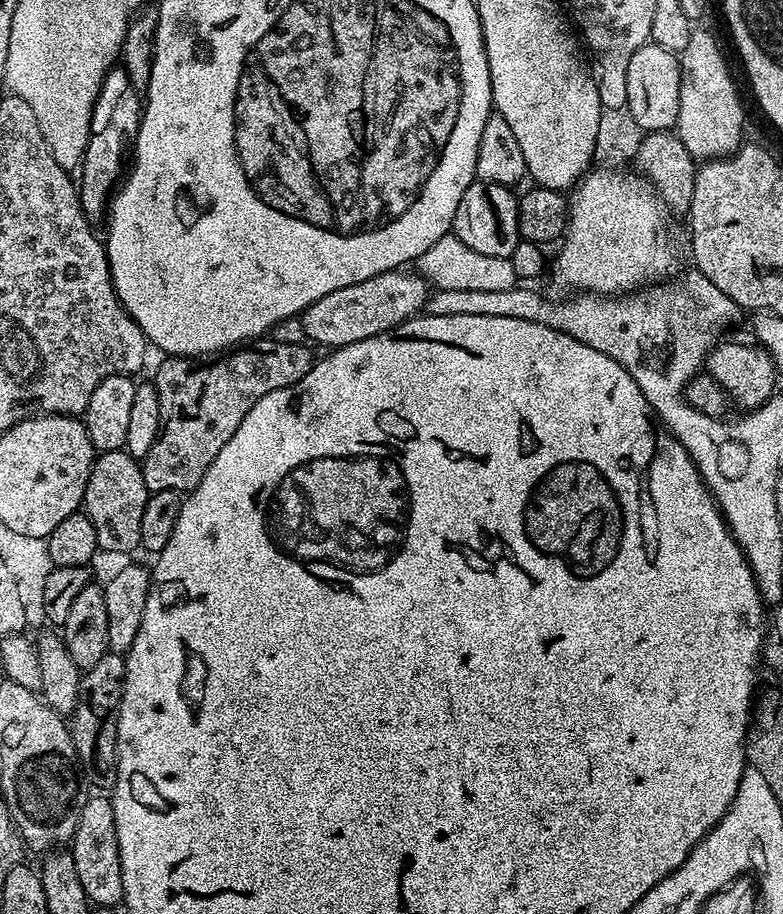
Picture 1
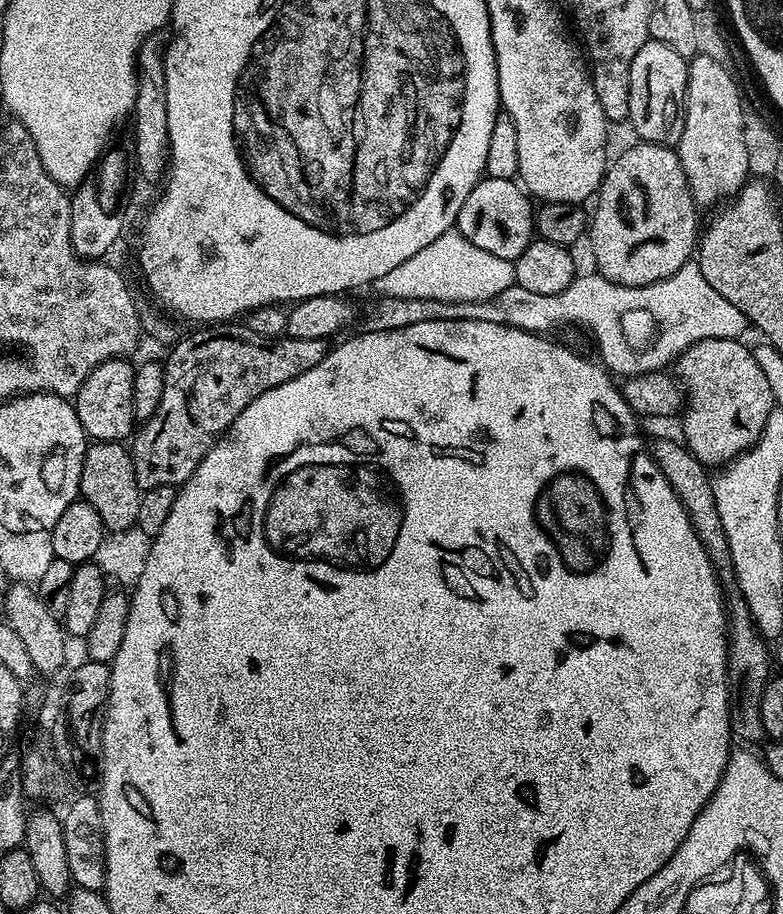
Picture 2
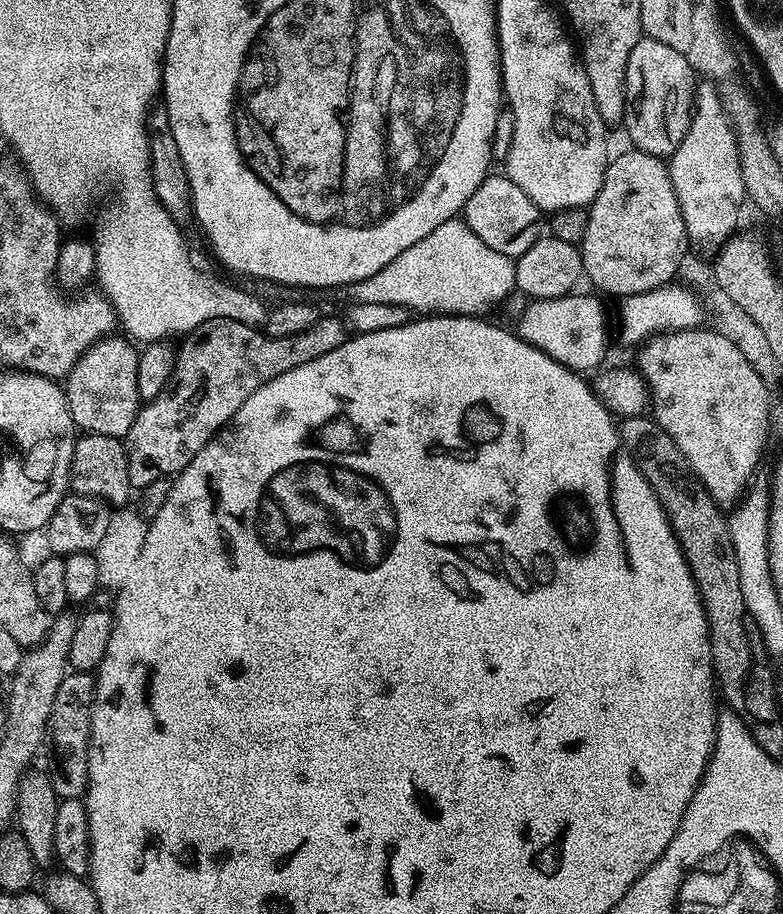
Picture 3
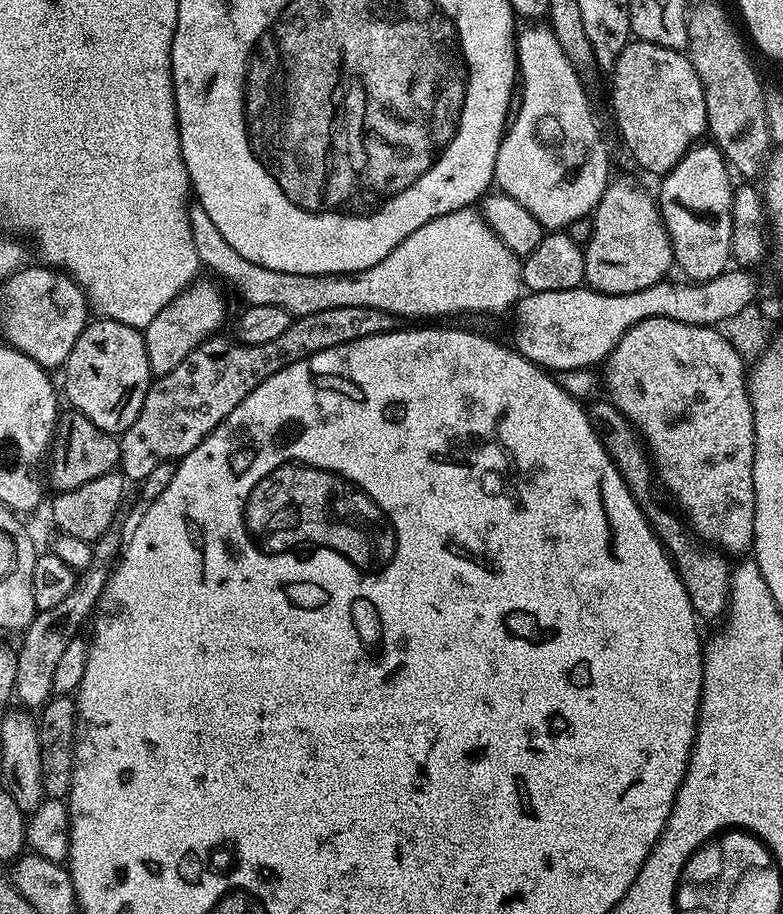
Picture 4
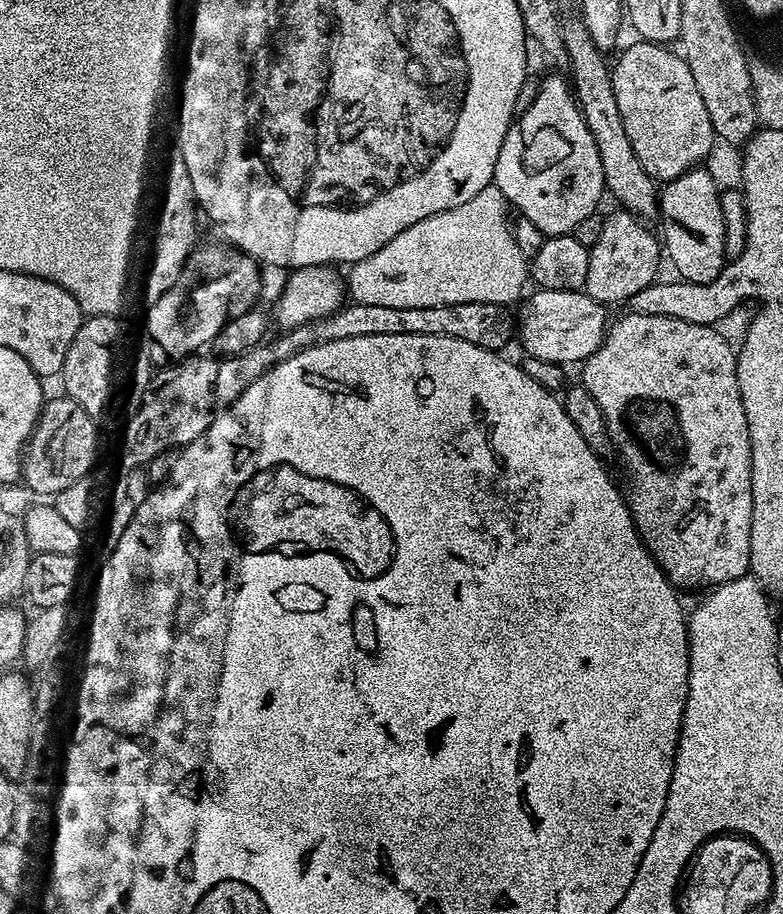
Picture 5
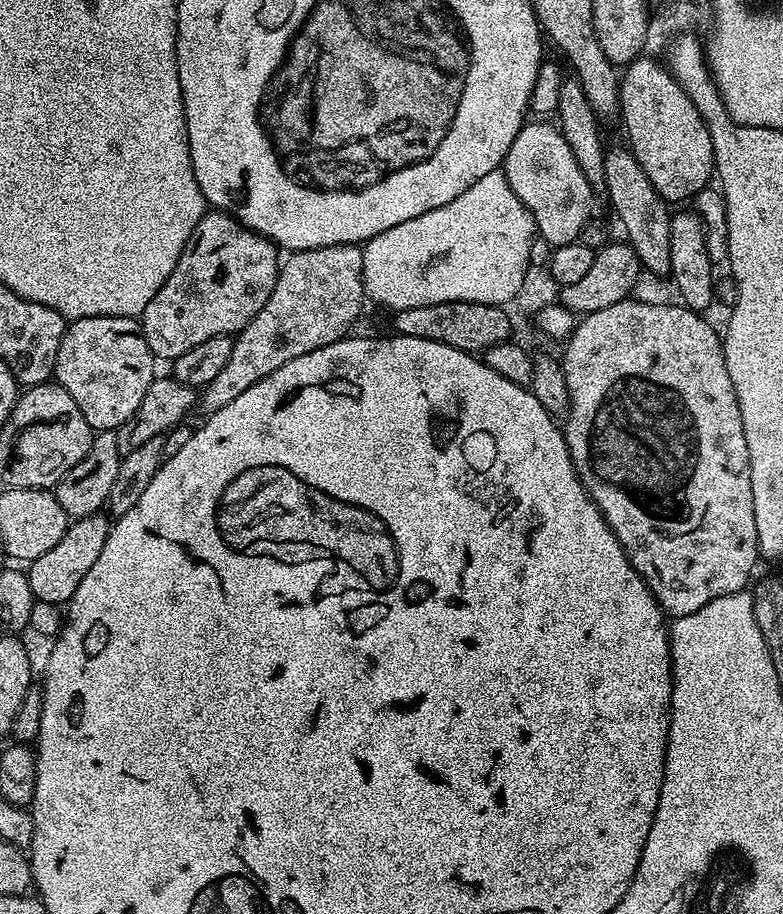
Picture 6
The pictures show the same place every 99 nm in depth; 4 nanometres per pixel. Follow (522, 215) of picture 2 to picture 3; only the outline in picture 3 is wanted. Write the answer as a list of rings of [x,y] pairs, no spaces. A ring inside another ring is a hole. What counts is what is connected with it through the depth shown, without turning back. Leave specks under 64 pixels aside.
[[[507,174],[492,175],[485,175],[482,186],[470,194],[462,219],[482,242],[486,242],[486,246],[490,246],[490,250],[515,258],[526,254],[526,250],[540,240],[546,228],[546,216],[534,202],[530,202],[530,198],[526,198],[526,194],[522,194],[522,190],[518,190],[518,186],[514,186]]]

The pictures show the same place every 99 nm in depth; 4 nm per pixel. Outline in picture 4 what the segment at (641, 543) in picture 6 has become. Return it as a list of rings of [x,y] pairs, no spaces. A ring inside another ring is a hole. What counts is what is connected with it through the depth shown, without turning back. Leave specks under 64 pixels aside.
[[[648,317],[622,334],[606,360],[607,366],[606,392],[612,395],[609,396],[611,403],[640,433],[659,479],[661,476],[678,496],[691,527],[725,553],[751,549],[756,505],[752,477],[754,414],[752,399],[748,397],[746,362],[738,350],[734,350],[715,327],[687,325],[666,317]]]

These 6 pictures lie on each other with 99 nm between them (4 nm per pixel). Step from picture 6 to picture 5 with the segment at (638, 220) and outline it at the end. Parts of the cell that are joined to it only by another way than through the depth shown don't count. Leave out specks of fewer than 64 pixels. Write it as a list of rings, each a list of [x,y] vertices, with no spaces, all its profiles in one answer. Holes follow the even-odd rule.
[[[565,15],[560,21],[560,29],[570,58],[570,82],[574,95],[583,111],[586,126],[590,126],[590,134],[594,134],[598,158],[602,158],[607,195],[613,196],[624,207],[621,209],[625,213],[637,218],[655,217],[658,212],[658,184],[650,174],[646,174],[642,162],[638,162],[638,154],[634,154],[634,146],[630,146],[630,138],[626,138],[622,114],[618,114],[618,98],[614,98],[610,64],[604,61],[607,60],[605,53],[594,46],[594,38],[590,38],[590,30],[586,30],[586,22],[579,15]]]

